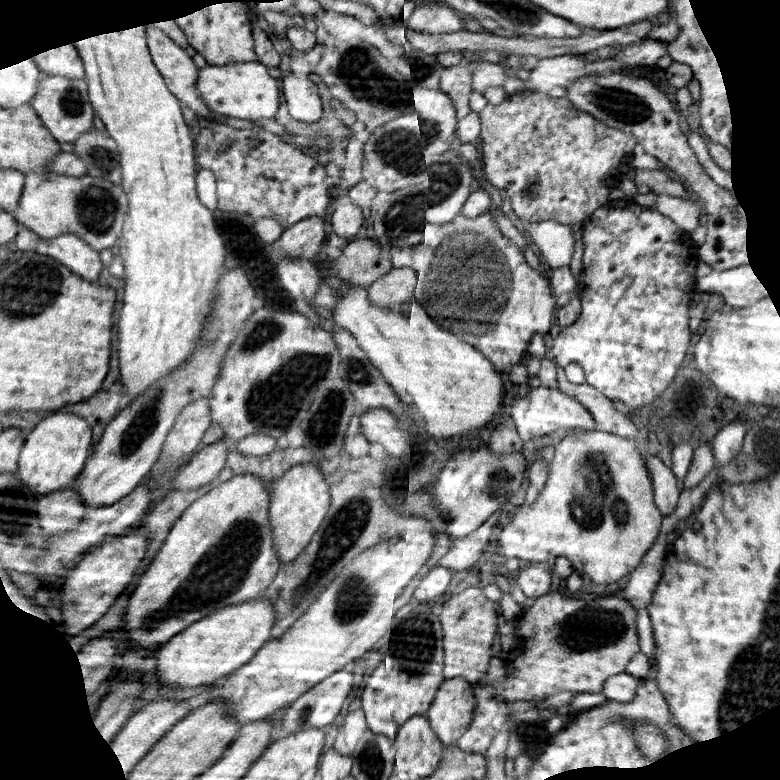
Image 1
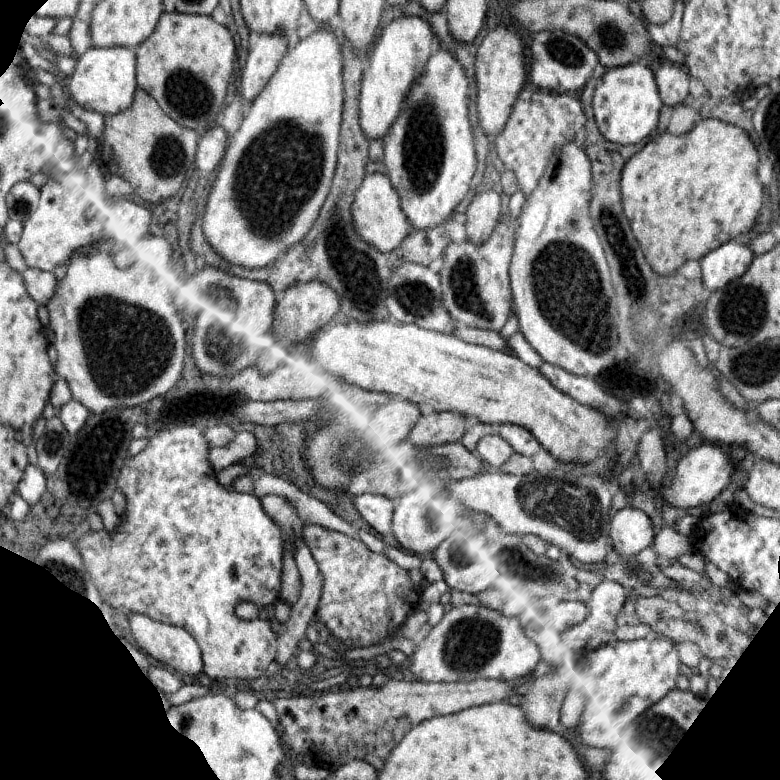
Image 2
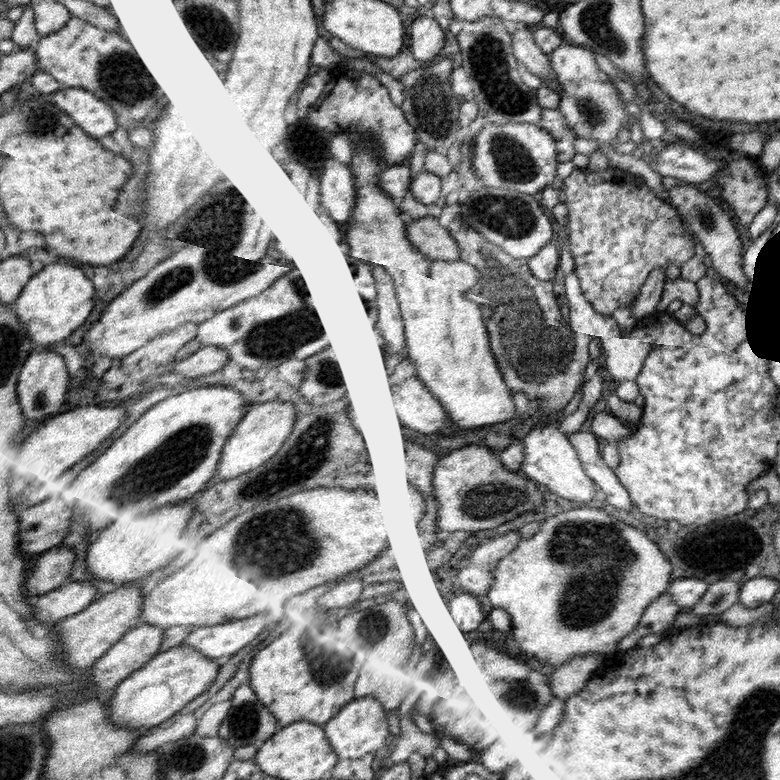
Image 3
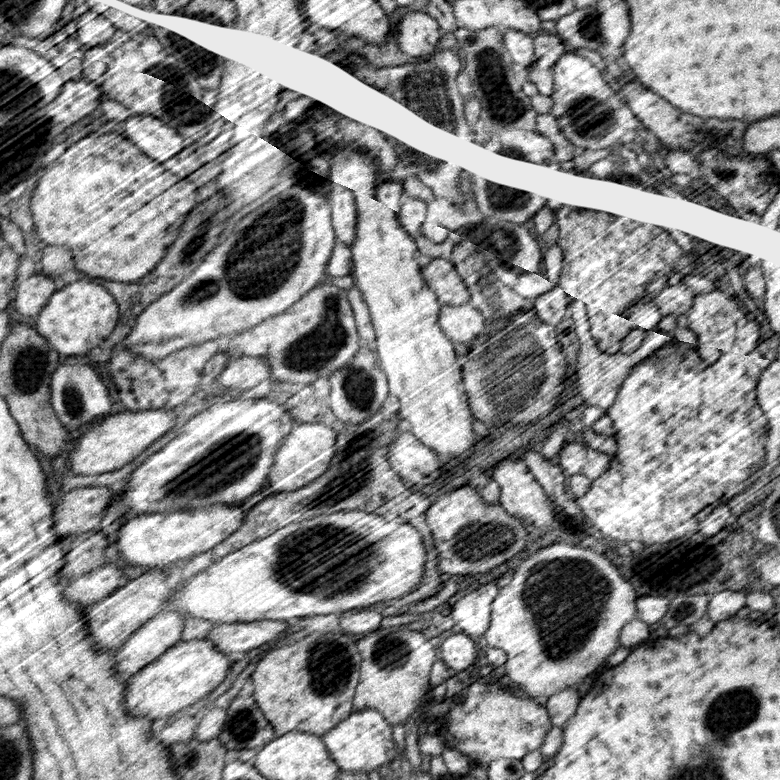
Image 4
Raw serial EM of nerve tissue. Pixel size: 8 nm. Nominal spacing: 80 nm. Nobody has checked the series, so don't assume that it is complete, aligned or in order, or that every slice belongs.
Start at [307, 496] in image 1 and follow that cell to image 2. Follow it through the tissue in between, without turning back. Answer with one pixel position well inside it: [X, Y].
[375, 215]

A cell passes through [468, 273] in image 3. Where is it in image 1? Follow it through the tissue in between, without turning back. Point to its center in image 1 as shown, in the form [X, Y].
[396, 287]

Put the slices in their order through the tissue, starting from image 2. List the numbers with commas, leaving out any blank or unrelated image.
2, 4, 3, 1

